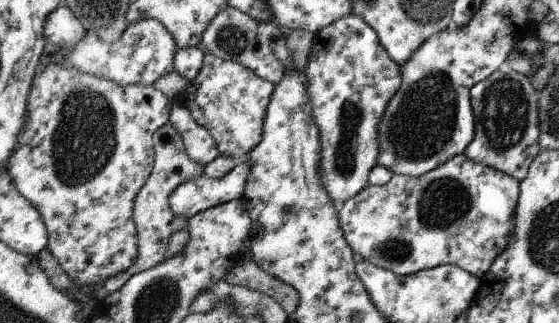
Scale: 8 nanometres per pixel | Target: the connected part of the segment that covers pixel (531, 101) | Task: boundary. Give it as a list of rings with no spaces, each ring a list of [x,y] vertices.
[[[497,69],[491,77],[474,84],[470,88],[470,103],[474,114],[475,136],[471,145],[467,147],[465,158],[471,162],[494,168],[510,175],[519,182],[527,178],[530,167],[542,148],[539,146],[539,92],[532,87],[531,80],[522,74],[509,69]]]

